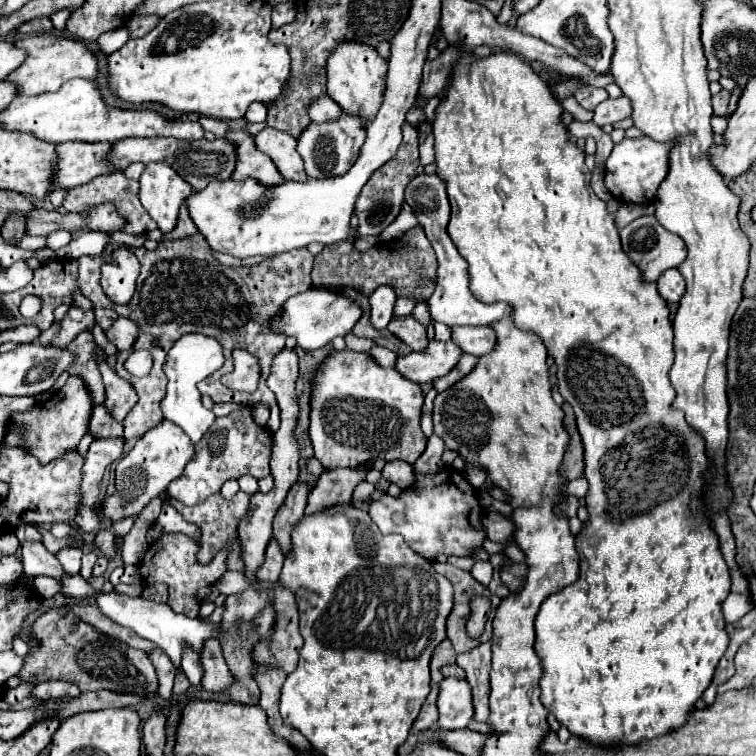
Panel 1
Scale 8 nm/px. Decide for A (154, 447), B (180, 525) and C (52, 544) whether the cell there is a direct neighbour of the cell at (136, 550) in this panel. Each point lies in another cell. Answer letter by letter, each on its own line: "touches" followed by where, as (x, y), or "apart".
A: touches (149, 503)
B: touches (160, 508)
C: apart

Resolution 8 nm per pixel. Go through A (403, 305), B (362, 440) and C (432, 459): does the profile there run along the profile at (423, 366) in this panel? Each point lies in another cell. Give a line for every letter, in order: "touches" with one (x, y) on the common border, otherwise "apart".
A: apart
B: touches (405, 376)
C: apart

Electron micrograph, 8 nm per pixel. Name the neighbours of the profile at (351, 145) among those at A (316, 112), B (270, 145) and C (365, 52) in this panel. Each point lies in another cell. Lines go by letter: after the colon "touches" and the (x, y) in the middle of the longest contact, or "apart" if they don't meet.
A: touches (328, 121)
B: touches (302, 159)
C: touches (355, 115)

